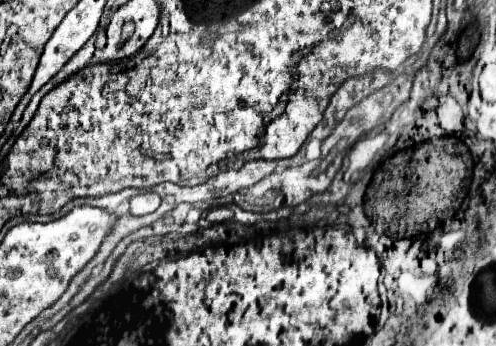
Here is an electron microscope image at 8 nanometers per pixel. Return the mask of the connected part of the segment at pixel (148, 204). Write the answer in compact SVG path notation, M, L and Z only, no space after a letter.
M154 191L140 193L140 195L136 195L128 201L128 207L130 207L132 215L148 215L148 213L156 211L158 205L160 205L160 195L154 193Z

